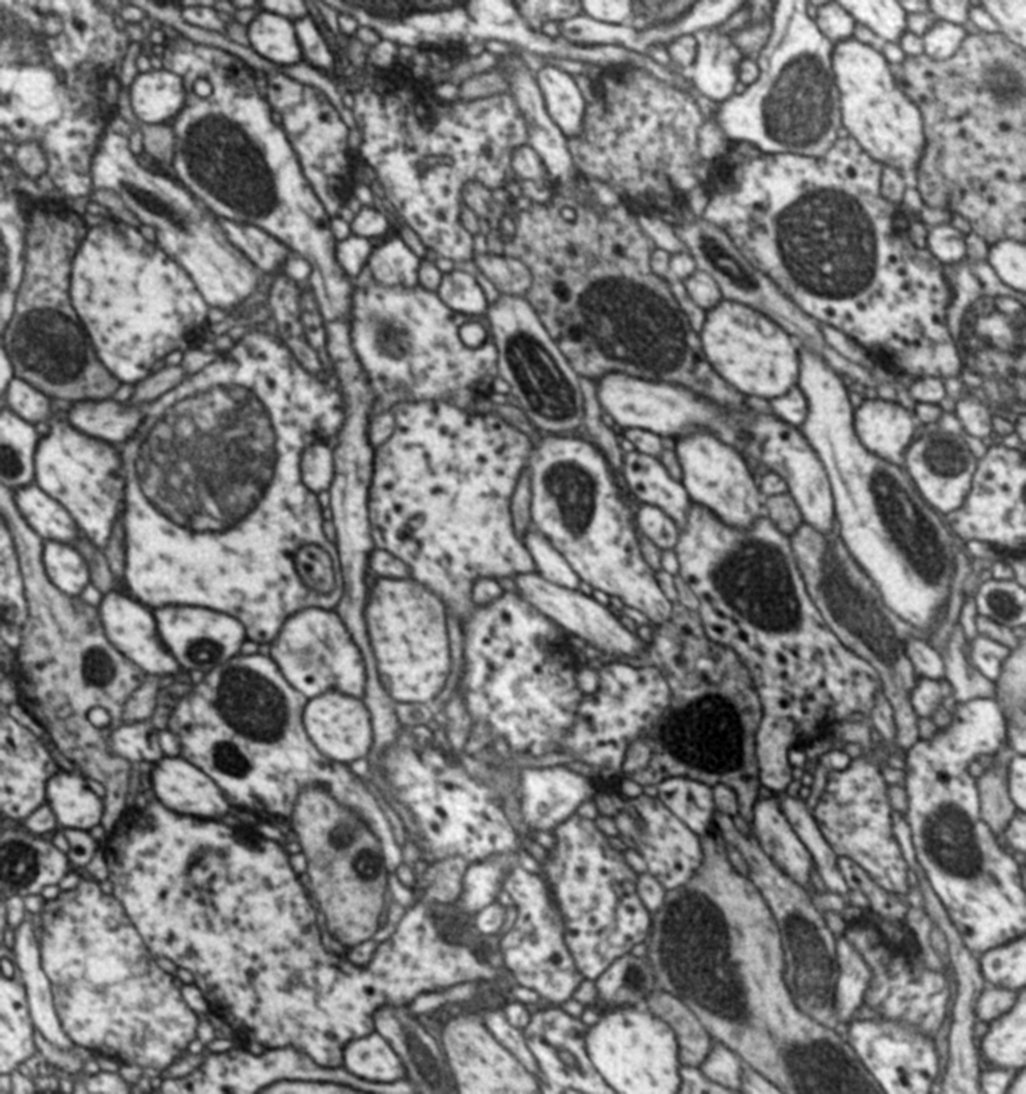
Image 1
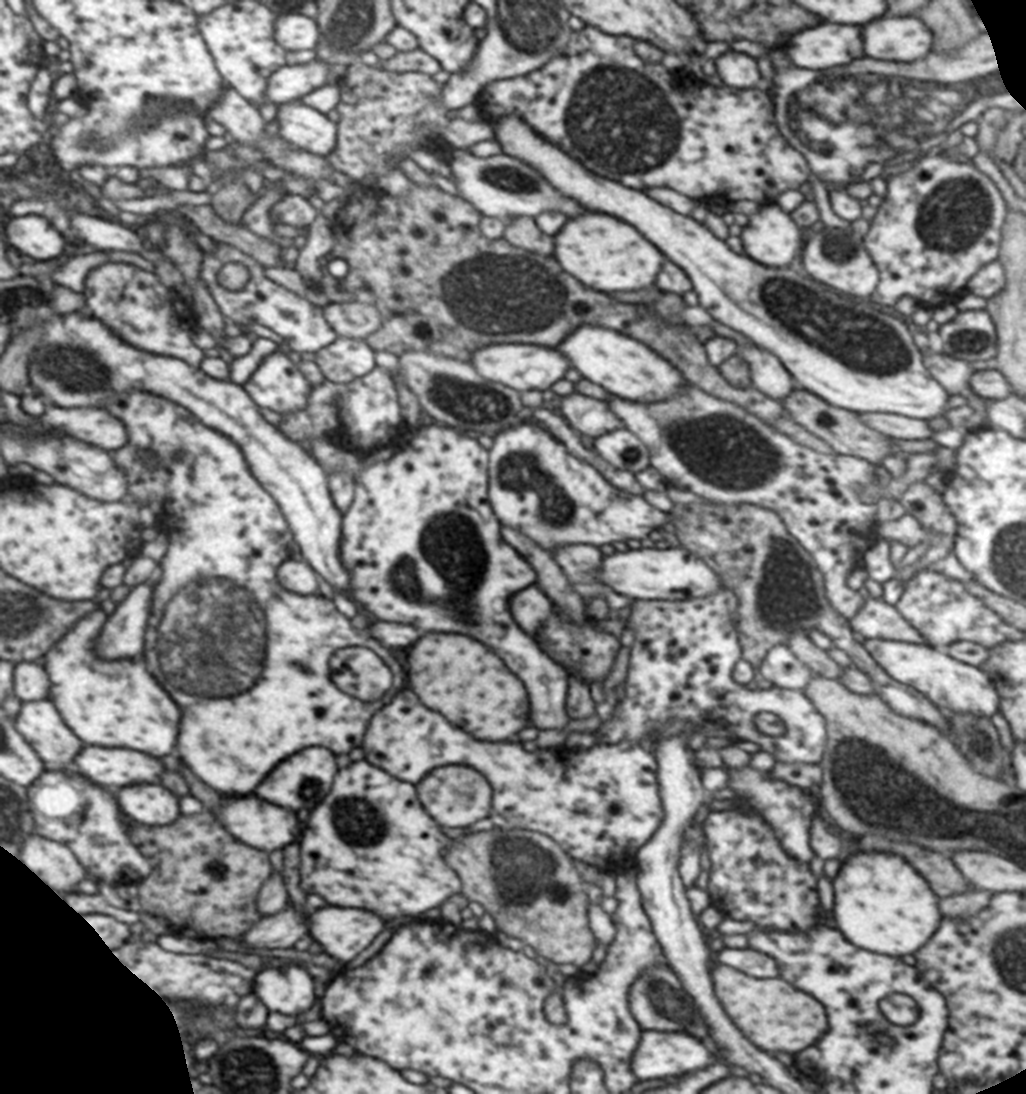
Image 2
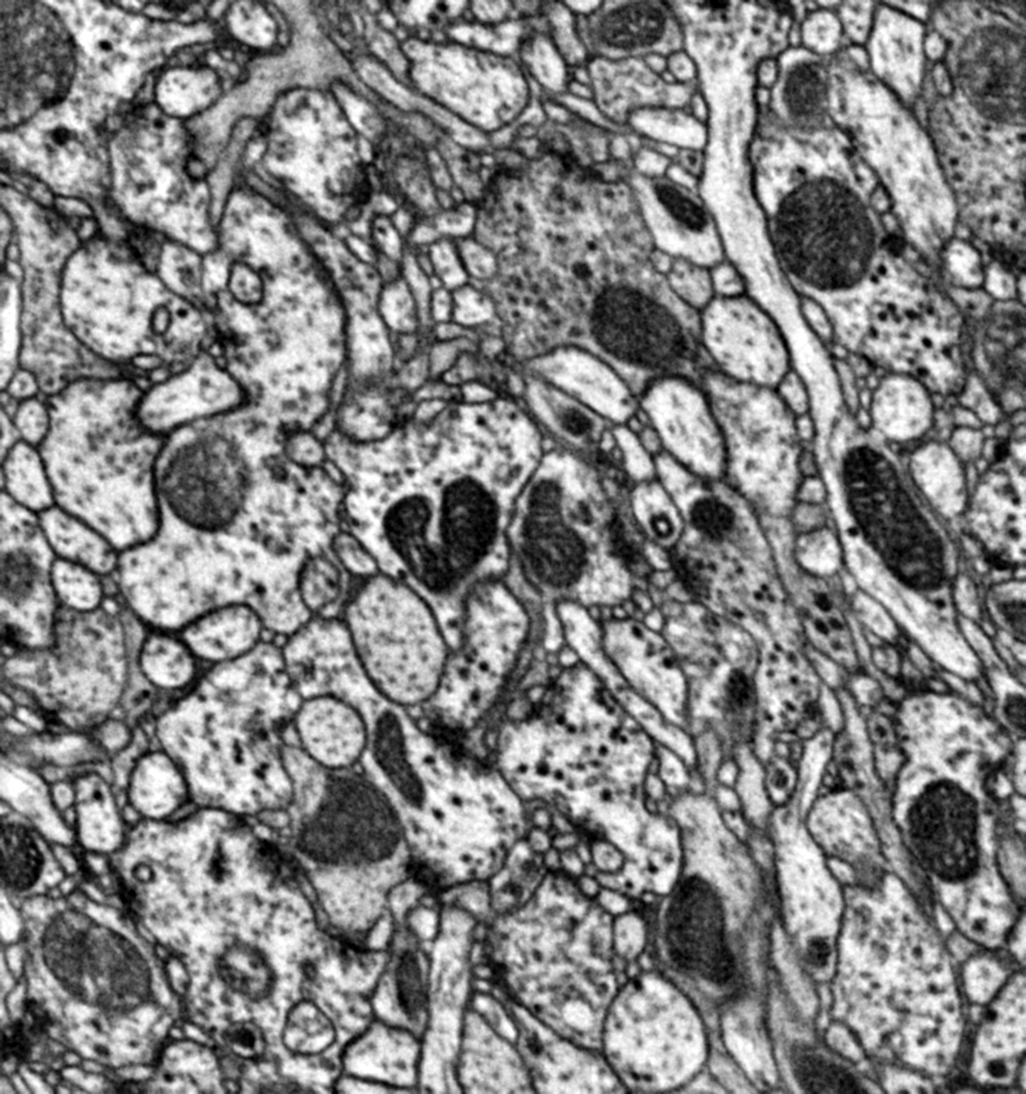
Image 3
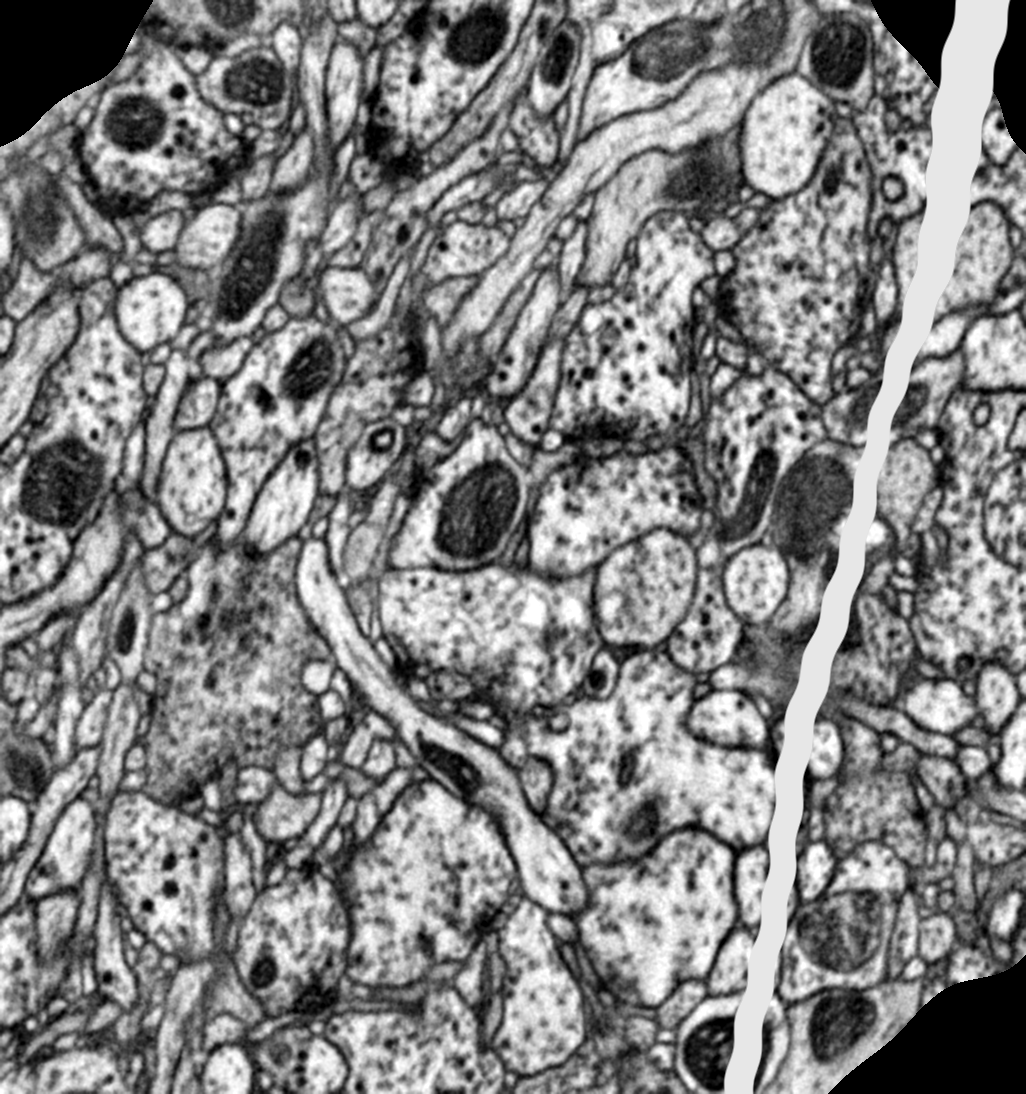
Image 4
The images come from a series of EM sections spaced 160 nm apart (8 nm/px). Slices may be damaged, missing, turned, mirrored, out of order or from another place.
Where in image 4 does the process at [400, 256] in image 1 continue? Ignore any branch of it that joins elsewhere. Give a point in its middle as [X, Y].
[380, 760]

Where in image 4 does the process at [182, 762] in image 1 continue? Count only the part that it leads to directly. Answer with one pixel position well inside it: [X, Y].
[943, 705]

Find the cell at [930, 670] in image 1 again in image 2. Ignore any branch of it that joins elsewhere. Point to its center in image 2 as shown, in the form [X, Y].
[893, 425]

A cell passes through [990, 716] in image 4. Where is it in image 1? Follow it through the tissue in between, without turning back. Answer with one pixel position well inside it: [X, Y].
[77, 807]

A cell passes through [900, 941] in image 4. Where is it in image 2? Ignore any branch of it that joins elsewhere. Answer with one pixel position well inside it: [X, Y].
[55, 864]

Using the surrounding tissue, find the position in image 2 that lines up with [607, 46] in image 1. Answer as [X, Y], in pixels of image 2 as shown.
[333, 70]

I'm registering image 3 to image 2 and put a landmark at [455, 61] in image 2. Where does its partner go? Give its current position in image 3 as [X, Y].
[716, 102]

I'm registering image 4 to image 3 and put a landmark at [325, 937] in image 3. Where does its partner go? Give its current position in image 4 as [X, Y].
[949, 472]

